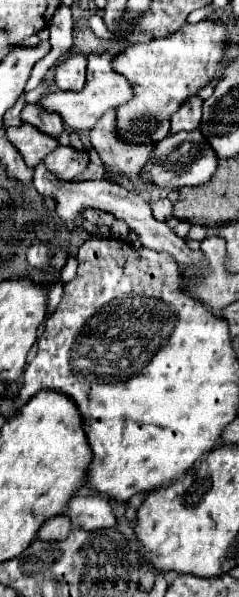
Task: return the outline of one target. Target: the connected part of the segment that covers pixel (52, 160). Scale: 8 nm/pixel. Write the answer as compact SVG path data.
M59 145L53 153L43 159L45 167L59 179L59 181L73 181L89 167L89 153Z

